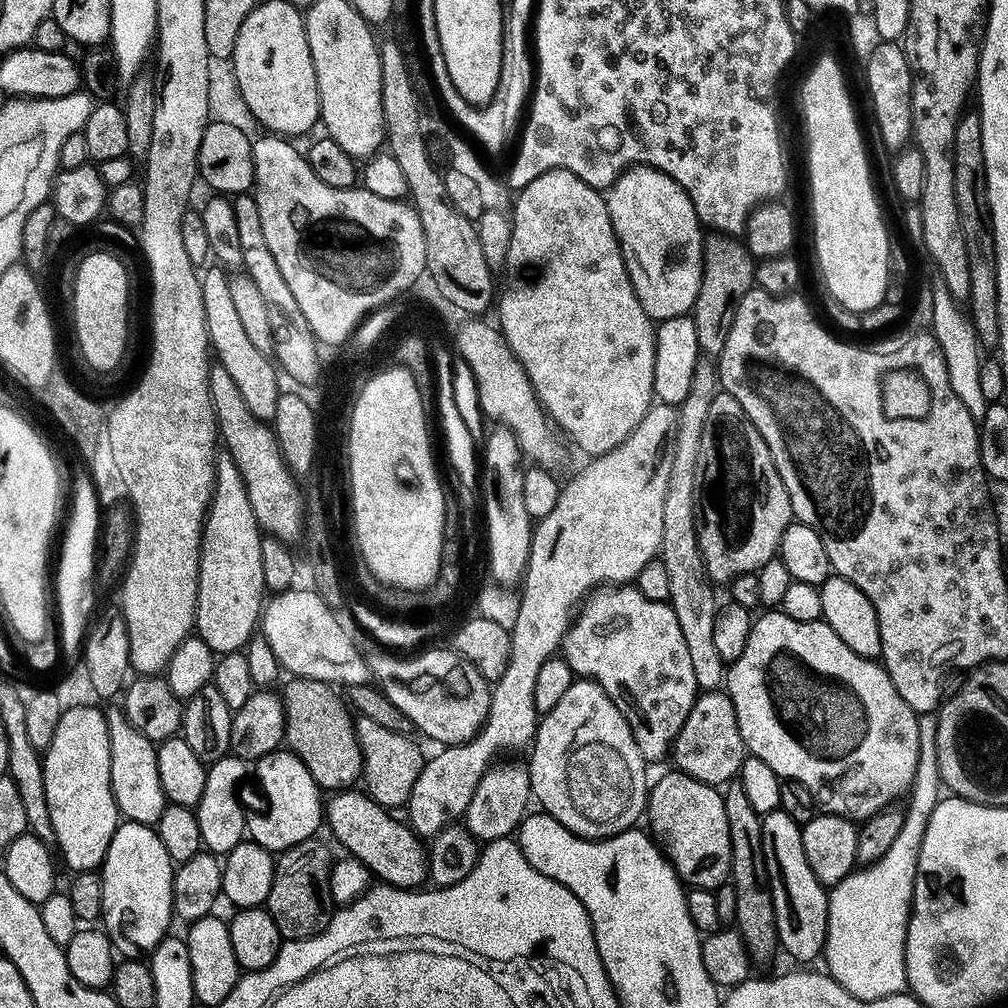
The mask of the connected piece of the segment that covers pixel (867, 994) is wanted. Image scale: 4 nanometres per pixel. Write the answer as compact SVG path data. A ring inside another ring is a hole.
M932 714L917 715L918 722L918 766L912 779L910 797L912 809L907 809L906 819L898 838L886 854L867 866L853 870L828 893L828 937L824 943L822 960L828 963L826 972L846 988L856 999L874 1000L896 995L908 988L906 974L906 930L912 910L912 887L916 881L916 863L920 857L922 838L930 822L930 814L942 799L942 781L938 770L938 730Z

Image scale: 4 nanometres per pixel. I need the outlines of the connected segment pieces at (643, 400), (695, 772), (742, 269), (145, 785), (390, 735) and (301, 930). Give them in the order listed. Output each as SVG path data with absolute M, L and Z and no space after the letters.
M555 168L550 170L546 174L542 174L538 178L534 178L534 182L530 182L525 186L525 188L519 189L518 195L520 196L516 200L516 205L510 209L510 217L512 224L512 237L510 238L510 248L508 263L506 269L506 277L508 276L508 289L501 291L498 296L498 308L500 304L500 320L498 319L498 327L500 333L506 338L506 342L510 346L510 350L518 358L518 362L522 362L522 366L526 370L526 374L530 378L532 383L532 388L536 392L536 396L540 400L540 405L544 407L545 413L550 417L551 423L555 425L557 429L560 428L585 452L585 457L595 458L606 454L610 450L614 450L618 445L620 445L629 434L634 431L637 426L642 422L644 415L648 413L648 409L652 407L654 403L654 397L652 391L654 390L654 358L656 357L656 330L654 327L654 321L647 316L646 311L642 308L642 303L638 300L638 296L632 289L632 284L630 280L630 274L627 273L626 262L623 260L622 250L619 246L619 240L615 236L614 226L611 225L610 214L608 213L608 206L605 197L601 195L597 189L592 188L586 182L582 182L582 178L578 178L574 174L570 174L570 170L562 170L561 168Z
M701 691L670 749L671 759L676 759L675 767L704 783L724 786L739 773L745 755L744 739L734 714L734 702L727 691Z
M712 234L704 240L704 269L701 272L701 288L694 302L690 315L696 323L698 346L701 353L708 358L719 358L726 346L726 338L730 338L730 326L734 322L734 314L738 310L738 302L746 298L746 294L754 287L756 264L753 256L748 253L747 243L741 242L735 236Z
M123 707L103 709L110 734L110 782L116 811L125 821L155 826L166 807L162 778L158 778L157 745L124 716Z
M360 716L355 721L355 726L364 759L363 787L383 808L403 809L414 790L414 782L418 782L418 774L424 768L425 753L420 753L420 748L412 741L414 739L411 735L388 730L377 722L372 722L368 717Z
M313 838L298 842L298 846L288 848L279 857L266 907L270 918L274 918L274 926L278 926L284 940L314 938L322 934L326 926L330 926L334 911L330 888L334 860L331 856L331 850L320 838Z

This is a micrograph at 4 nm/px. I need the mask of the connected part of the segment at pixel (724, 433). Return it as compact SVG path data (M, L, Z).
M720 391L710 402L706 426L702 430L701 449L695 471L696 533L700 535L700 553L713 585L731 585L740 576L759 572L780 551L782 534L793 523L790 494L774 466L774 458L754 422L742 410L738 398Z

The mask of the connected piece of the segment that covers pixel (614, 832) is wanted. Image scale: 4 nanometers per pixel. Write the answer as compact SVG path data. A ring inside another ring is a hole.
M587 678L573 679L570 690L566 690L565 696L562 697L562 702L558 702L558 706L554 706L554 710L543 713L536 729L536 739L530 745L531 752L532 761L528 760L526 765L535 803L540 803L537 805L543 811L549 812L558 822L562 822L562 826L566 826L566 830L570 830L574 835L582 836L585 840L605 840L608 836L617 836L628 831L629 828L637 827L638 821L636 819L645 815L650 789L649 765L646 763L644 755L638 750L638 742L634 742L634 734L630 730L622 710L618 710L618 706L614 706L614 702L602 690L602 686L598 686L593 680Z

